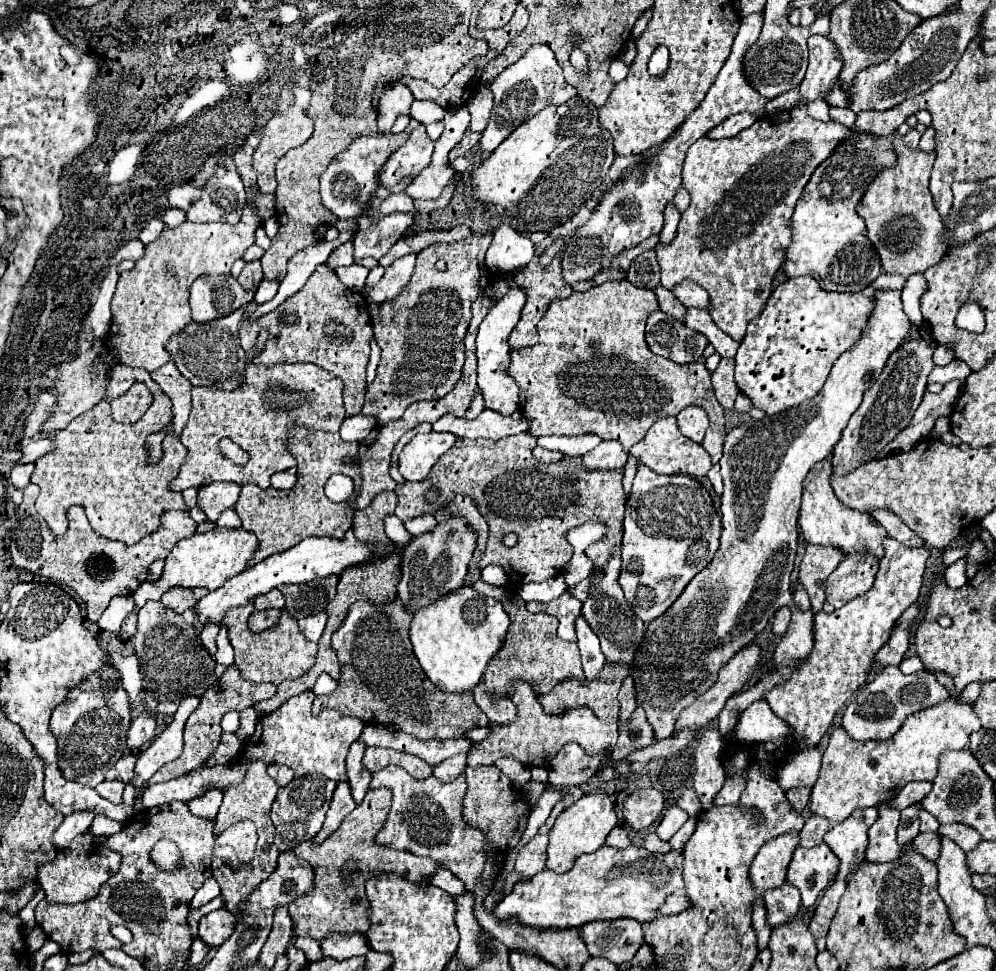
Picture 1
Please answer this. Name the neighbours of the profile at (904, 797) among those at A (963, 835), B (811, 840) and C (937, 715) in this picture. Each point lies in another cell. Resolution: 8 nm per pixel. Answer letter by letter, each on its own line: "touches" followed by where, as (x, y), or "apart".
A: apart
B: apart
C: touches (905, 785)

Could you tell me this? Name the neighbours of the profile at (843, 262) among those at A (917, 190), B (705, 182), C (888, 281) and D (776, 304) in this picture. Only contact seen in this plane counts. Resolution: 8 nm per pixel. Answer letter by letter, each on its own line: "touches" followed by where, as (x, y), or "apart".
A: touches (861, 200)
B: touches (801, 194)
C: touches (875, 279)
D: touches (822, 287)

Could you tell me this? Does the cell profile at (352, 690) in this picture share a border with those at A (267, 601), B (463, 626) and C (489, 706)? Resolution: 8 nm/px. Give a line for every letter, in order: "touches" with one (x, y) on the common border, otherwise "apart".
A: apart
B: touches (425, 672)
C: touches (479, 708)

